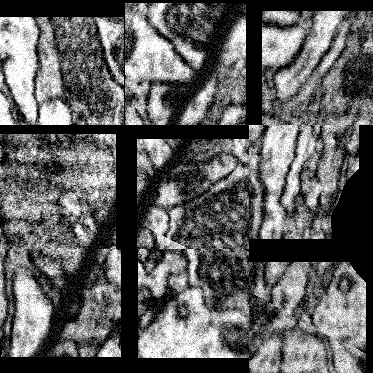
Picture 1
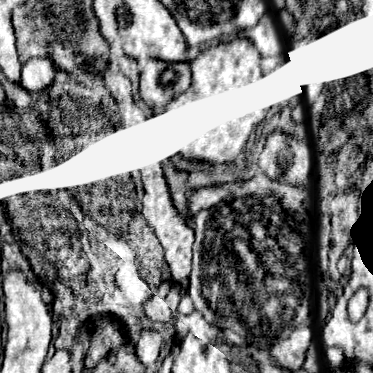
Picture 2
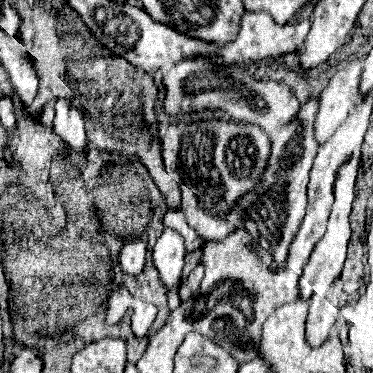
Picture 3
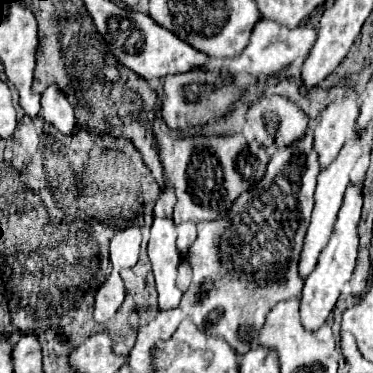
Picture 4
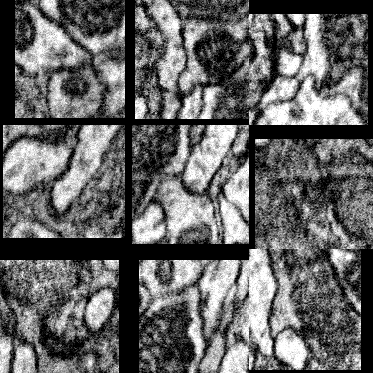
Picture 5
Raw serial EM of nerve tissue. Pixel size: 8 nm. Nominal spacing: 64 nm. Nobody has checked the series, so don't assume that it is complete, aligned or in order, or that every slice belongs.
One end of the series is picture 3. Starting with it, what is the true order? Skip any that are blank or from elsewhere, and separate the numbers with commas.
3, 4, 5, 1, 2

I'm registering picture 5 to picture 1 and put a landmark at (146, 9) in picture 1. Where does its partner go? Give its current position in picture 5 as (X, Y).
(40, 0)

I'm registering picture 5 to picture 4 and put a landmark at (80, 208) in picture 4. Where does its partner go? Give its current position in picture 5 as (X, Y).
(335, 222)

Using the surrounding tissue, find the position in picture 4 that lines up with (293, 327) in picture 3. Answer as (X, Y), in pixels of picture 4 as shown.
(286, 321)

